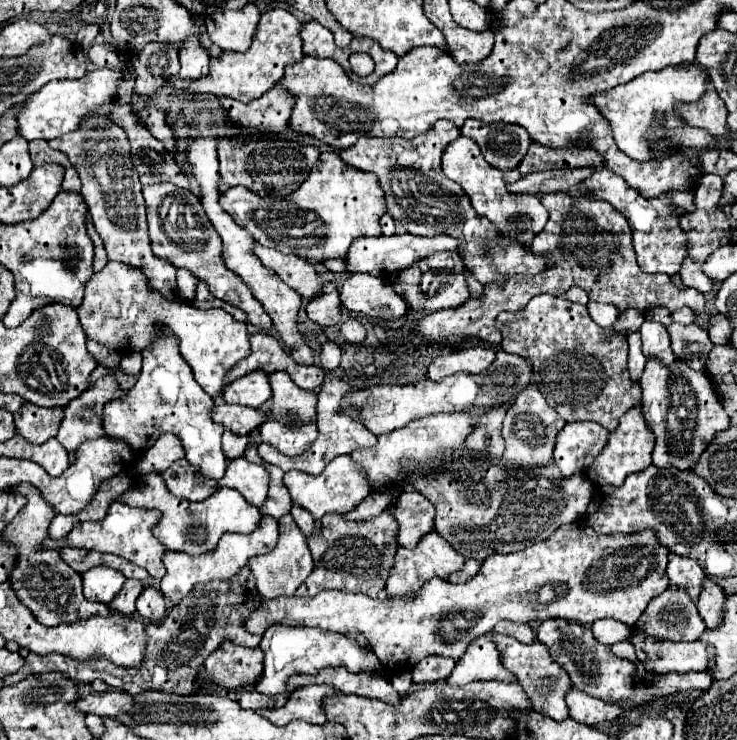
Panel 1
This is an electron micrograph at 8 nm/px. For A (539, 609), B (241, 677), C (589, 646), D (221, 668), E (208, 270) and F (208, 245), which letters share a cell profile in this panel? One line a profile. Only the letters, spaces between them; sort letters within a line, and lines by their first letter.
A
B D
C
E F

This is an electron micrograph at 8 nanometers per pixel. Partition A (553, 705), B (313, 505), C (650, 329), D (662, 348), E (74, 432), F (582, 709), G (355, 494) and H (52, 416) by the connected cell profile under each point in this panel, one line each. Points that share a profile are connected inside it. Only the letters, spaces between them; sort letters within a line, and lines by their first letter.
A
B G
C D
E
F
H

